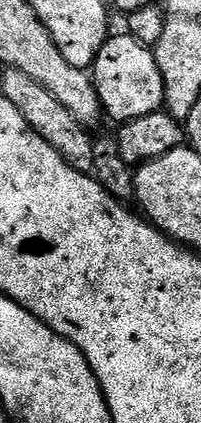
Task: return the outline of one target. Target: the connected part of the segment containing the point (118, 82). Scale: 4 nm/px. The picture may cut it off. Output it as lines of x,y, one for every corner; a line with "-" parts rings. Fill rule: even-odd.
121,31
118,37
117,34
110,36
103,43
99,55
93,61
91,76
106,118
124,123
143,115
162,112
165,104
164,81
154,50
139,43
139,39
129,36
128,32

